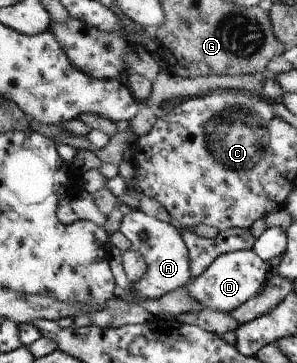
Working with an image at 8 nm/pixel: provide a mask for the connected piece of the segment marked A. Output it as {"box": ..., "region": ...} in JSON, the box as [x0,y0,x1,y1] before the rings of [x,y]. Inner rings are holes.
{"box":[119,209,192,300],"region":[[[136,209],[125,214],[119,231],[131,242],[131,249],[139,252],[147,260],[148,273],[139,283],[134,285],[139,297],[144,300],[159,299],[173,290],[183,289],[190,283],[192,275],[188,249],[181,237],[180,230]],[[143,233],[147,234],[147,240],[139,238]]]}

